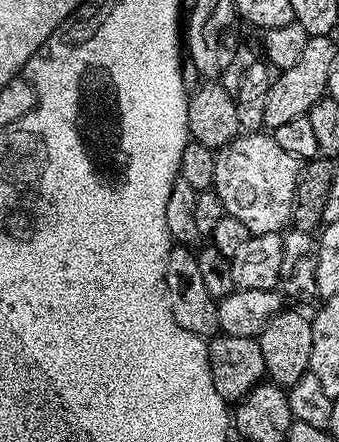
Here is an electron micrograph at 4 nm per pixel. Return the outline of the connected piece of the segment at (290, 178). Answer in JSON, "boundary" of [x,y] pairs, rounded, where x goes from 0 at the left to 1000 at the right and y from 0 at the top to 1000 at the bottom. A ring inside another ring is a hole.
{"boundary":[[[779,296],[705,303],[676,326],[637,337],[631,367],[625,432],[655,459],[661,486],[705,493],[752,534],[826,527],[861,500],[882,364],[829,337],[802,303]]]}

